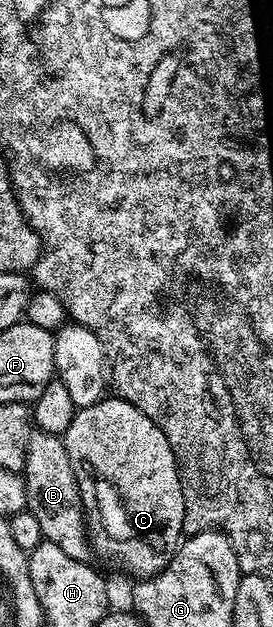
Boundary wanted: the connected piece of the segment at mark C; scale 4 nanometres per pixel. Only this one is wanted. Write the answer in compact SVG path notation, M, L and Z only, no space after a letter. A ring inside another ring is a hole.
M104 398L88 408L80 408L75 413L73 422L61 434L65 454L69 454L69 466L73 466L73 474L77 478L79 493L83 499L83 510L85 519L89 525L90 535L93 537L93 548L96 553L99 552L107 560L112 560L119 568L124 568L129 575L134 578L146 578L149 576L158 576L164 568L169 566L169 562L174 558L175 553L179 551L179 545L184 539L183 523L185 522L185 498L181 490L181 478L179 477L179 464L175 460L173 450L165 438L165 434L140 408L133 406L128 400L118 398Z

